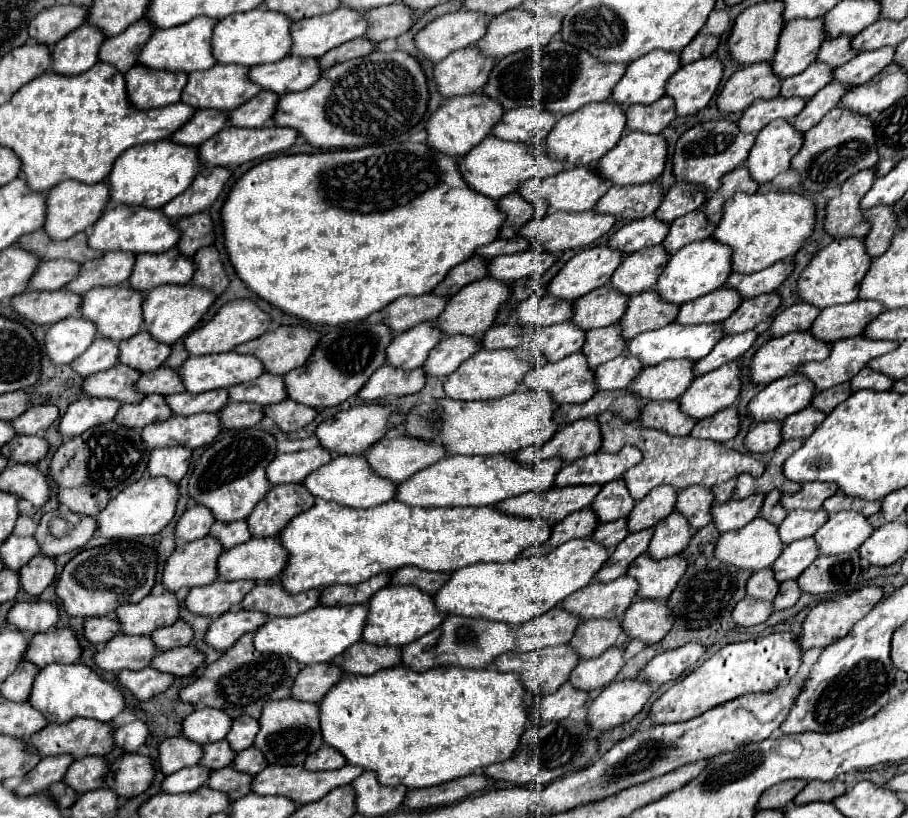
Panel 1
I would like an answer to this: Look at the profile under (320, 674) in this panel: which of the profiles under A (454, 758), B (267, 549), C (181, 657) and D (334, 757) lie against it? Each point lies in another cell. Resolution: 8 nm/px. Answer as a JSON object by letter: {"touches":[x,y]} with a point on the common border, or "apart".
{"A":{"touches":[330,688]},"B":"apart","C":"apart","D":"apart"}

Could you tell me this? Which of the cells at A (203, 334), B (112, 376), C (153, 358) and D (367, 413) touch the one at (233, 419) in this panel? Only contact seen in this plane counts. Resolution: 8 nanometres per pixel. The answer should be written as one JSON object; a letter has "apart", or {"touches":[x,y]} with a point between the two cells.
{"A":"apart","B":"apart","C":"apart","D":"apart"}

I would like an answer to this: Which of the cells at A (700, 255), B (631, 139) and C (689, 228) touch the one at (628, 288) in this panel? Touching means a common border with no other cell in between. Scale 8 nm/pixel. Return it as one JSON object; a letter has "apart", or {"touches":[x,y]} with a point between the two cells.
{"A":{"touches":[661,270]},"B":"apart","C":{"touches":[665,250]}}

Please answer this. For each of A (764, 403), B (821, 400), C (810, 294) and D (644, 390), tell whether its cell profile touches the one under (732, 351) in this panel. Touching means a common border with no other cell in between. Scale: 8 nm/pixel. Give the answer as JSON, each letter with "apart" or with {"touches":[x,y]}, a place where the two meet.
{"A":"apart","B":"apart","C":"apart","D":{"touches":[691,369]}}

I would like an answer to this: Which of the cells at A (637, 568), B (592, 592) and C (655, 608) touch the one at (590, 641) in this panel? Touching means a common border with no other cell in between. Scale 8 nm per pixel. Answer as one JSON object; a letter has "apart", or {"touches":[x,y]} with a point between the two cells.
{"A":"apart","B":{"touches":[600,618]},"C":{"touches":[620,626]}}

